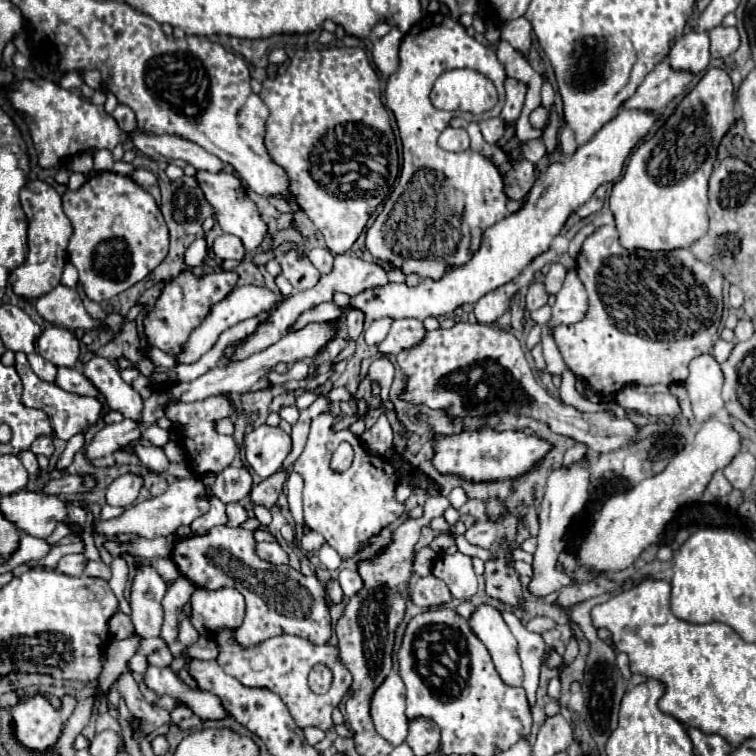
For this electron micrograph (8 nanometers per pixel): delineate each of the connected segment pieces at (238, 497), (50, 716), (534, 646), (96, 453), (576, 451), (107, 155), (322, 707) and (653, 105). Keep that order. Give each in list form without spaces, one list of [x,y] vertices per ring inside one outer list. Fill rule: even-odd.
[[[241,466],[241,468],[225,468],[223,472],[217,474],[215,482],[211,484],[209,490],[205,490],[205,496],[211,498],[219,498],[223,504],[231,504],[231,502],[241,502],[243,498],[249,496],[253,486],[253,478],[249,468]]]
[[[65,694],[61,708],[53,708],[47,698],[19,700],[11,706],[11,720],[17,726],[15,738],[29,750],[43,752],[53,746],[61,734],[63,722],[71,716],[77,704],[75,696]]]
[[[503,612],[503,620],[507,622],[509,630],[513,632],[513,636],[519,642],[519,658],[521,658],[521,664],[525,670],[523,688],[527,692],[527,702],[533,708],[535,706],[535,692],[537,692],[537,684],[539,684],[539,668],[543,664],[543,654],[545,654],[545,642],[541,638],[541,634],[527,632],[515,614]]]
[[[123,420],[119,424],[109,424],[109,426],[101,428],[93,436],[93,440],[87,444],[85,458],[95,460],[95,458],[101,458],[101,456],[111,456],[113,452],[117,452],[125,444],[129,444],[133,440],[139,440],[141,430],[143,430],[143,426],[139,426],[133,420]]]
[[[575,444],[573,448],[569,448],[569,450],[565,452],[565,458],[563,458],[563,464],[565,464],[565,466],[571,466],[573,462],[581,460],[581,458],[585,456],[585,452],[587,452],[587,448],[585,448],[585,446],[581,446],[581,444]]]
[[[97,150],[93,154],[95,158],[95,170],[97,172],[103,172],[103,170],[111,170],[113,168],[113,156],[109,150]]]
[[[221,628],[213,636],[217,642],[217,648],[219,648],[217,662],[227,674],[235,676],[243,686],[269,688],[271,692],[279,694],[299,728],[317,726],[321,730],[329,730],[333,726],[331,712],[341,702],[345,690],[351,688],[351,674],[345,668],[345,664],[341,664],[337,660],[339,658],[337,646],[329,646],[329,644],[317,646],[299,636],[283,634],[283,636],[273,636],[271,640],[265,640],[263,644],[257,644],[255,648],[239,648],[237,642],[231,642],[231,636],[233,636],[233,630],[229,630],[229,628]],[[315,664],[325,664],[333,672],[331,688],[325,694],[311,692],[311,688],[307,684],[307,676]]]
[[[667,62],[657,64],[645,80],[639,84],[635,94],[623,102],[627,110],[647,110],[647,112],[661,112],[675,96],[685,94],[687,84],[691,82],[691,72],[675,72],[669,68]]]

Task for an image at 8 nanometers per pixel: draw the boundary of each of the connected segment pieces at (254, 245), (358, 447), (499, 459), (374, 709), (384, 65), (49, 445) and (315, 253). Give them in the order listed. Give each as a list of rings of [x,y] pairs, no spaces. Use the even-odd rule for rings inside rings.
[[[201,170],[201,172],[197,172],[197,182],[199,182],[199,186],[201,186],[207,202],[213,206],[223,232],[241,238],[241,242],[245,246],[245,252],[257,250],[259,244],[263,242],[265,234],[267,234],[267,224],[259,218],[257,208],[251,202],[251,198],[247,196],[247,192],[243,190],[239,178],[233,176],[233,174],[223,174],[223,172],[211,174],[211,172],[203,172]]]
[[[319,414],[311,420],[309,438],[305,450],[295,460],[293,470],[301,474],[305,488],[303,488],[303,512],[305,524],[323,534],[327,544],[339,552],[341,558],[353,558],[359,550],[367,546],[367,540],[377,536],[385,526],[401,518],[405,512],[405,504],[395,498],[397,488],[397,472],[387,462],[387,474],[383,470],[383,456],[371,454],[363,442],[347,428],[335,430],[335,416],[333,414]],[[341,442],[349,442],[355,448],[355,460],[349,470],[335,472],[331,470],[331,454]]]
[[[483,428],[477,432],[463,432],[457,436],[437,436],[433,464],[441,474],[459,474],[467,480],[503,480],[517,478],[533,470],[533,464],[539,462],[549,452],[549,442],[537,438],[535,434],[523,432],[495,432]]]
[[[391,672],[371,696],[371,718],[375,730],[393,746],[405,742],[407,716],[405,716],[405,686],[397,672]]]
[[[391,28],[391,32],[383,38],[379,38],[373,46],[373,64],[379,73],[388,78],[399,68],[399,44],[403,40],[403,34],[399,28]]]
[[[39,436],[39,438],[31,444],[31,452],[33,452],[33,454],[51,456],[51,454],[53,454],[53,442],[51,442],[51,436]]]
[[[313,248],[313,250],[307,252],[307,256],[309,256],[309,260],[315,264],[315,268],[321,274],[331,272],[331,268],[333,268],[333,254],[327,248]]]

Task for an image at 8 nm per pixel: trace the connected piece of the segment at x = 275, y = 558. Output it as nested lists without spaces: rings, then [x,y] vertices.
[[[257,542],[255,544],[255,554],[261,560],[267,560],[271,564],[287,564],[287,554],[277,542]]]

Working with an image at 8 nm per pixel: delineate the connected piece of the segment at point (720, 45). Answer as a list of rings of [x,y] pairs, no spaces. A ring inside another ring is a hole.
[[[713,28],[709,32],[709,40],[711,40],[711,58],[723,58],[733,54],[739,48],[739,34],[737,28]]]

